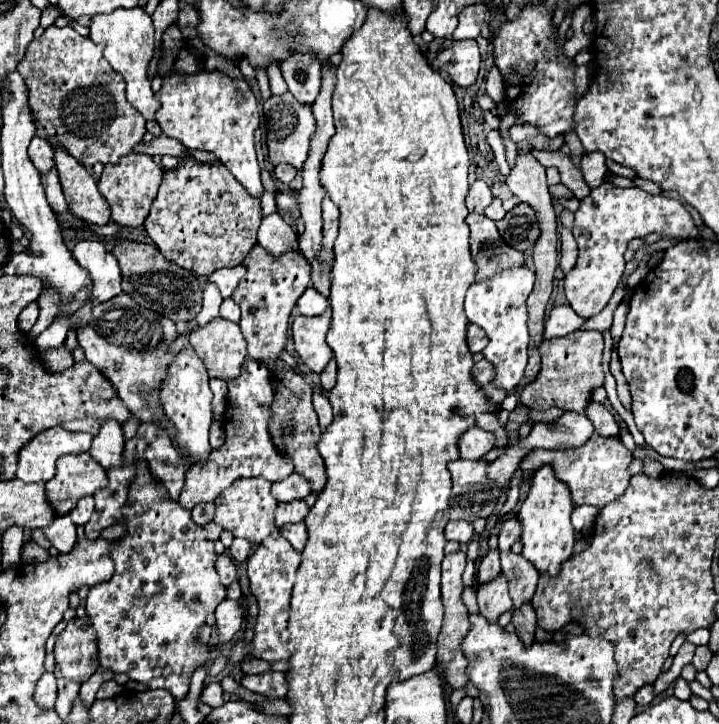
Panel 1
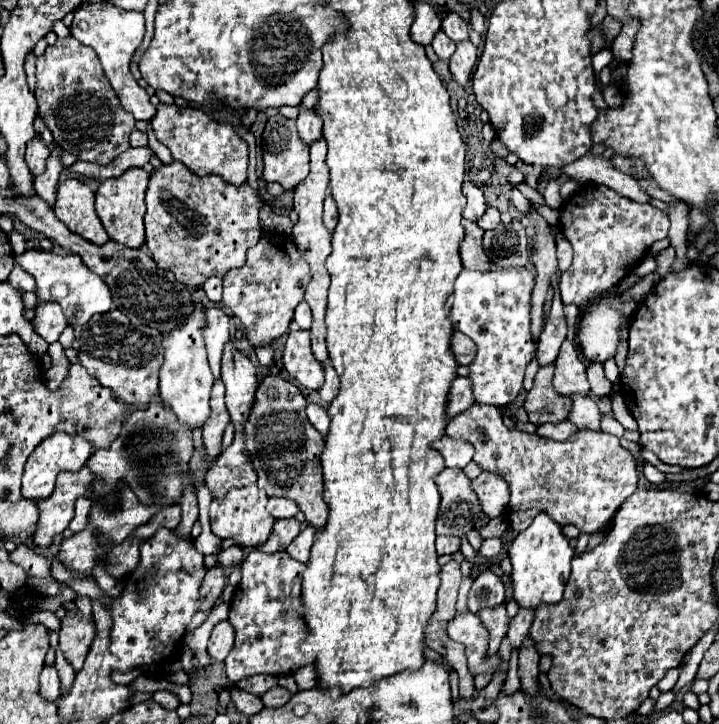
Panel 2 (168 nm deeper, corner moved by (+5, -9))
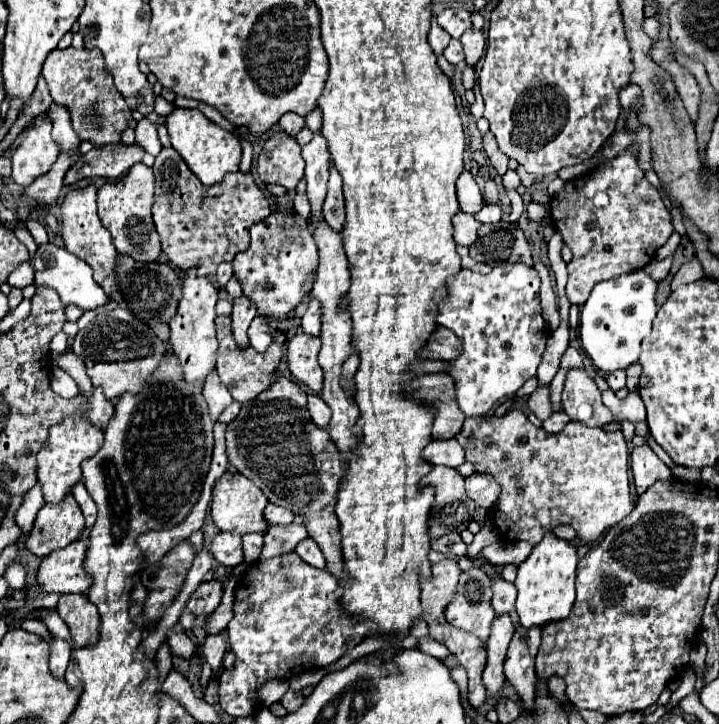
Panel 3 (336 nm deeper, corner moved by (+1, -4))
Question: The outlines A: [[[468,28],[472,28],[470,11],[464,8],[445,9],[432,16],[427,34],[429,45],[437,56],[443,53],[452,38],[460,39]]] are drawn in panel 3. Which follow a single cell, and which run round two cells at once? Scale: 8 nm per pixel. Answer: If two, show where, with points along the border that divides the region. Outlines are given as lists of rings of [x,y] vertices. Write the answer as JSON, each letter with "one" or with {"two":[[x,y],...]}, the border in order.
{"A":{"two":[[436,15],[435,21],[451,38]]}}

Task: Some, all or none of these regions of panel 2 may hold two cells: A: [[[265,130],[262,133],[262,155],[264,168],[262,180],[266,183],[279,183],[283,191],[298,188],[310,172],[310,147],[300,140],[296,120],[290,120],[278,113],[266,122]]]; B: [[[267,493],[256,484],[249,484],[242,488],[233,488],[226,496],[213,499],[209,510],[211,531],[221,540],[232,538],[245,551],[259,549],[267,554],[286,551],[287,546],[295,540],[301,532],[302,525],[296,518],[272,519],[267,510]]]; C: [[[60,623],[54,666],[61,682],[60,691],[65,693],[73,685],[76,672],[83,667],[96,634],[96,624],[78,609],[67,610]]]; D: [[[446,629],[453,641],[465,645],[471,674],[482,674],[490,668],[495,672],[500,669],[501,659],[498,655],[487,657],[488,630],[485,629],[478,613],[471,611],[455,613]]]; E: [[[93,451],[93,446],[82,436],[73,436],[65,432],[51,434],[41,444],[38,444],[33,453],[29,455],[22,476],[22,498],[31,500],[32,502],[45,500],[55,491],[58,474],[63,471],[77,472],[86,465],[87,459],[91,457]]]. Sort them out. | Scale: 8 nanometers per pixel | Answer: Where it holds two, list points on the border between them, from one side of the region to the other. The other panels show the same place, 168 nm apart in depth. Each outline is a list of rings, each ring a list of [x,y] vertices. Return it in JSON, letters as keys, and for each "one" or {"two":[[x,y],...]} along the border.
{"A":"one","B":{"two":[[275,519],[270,534],[257,548]]},"C":{"two":[[60,646],[67,660],[75,673]]},"D":"one","E":"one"}

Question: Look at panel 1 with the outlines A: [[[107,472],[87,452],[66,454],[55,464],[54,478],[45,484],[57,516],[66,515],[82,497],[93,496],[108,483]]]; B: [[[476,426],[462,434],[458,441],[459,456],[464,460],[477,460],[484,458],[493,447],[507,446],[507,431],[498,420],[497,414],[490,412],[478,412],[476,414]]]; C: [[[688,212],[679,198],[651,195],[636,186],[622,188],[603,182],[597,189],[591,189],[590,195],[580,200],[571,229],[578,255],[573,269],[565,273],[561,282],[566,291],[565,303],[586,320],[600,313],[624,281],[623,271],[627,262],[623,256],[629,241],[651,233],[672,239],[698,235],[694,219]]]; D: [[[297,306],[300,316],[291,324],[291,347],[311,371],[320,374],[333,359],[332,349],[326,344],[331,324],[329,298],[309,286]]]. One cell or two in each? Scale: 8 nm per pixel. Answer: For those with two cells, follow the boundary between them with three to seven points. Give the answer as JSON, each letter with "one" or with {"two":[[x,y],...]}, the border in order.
{"A":"one","B":{"two":[[476,426],[484,428],[493,434],[495,446]]},"C":"one","D":{"two":[[329,313],[314,315],[300,315]]}}

